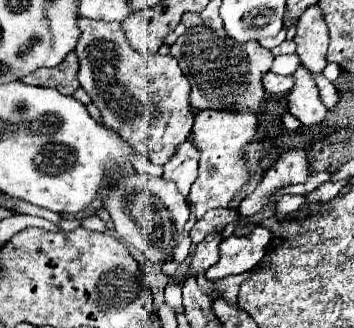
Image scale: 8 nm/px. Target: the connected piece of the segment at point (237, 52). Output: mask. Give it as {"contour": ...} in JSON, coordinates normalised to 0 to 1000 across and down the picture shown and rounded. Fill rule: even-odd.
{"contour":[[[551,79],[500,116],[483,140],[483,165],[506,183],[506,201],[540,256],[545,329],[732,348],[754,293],[737,244],[771,195],[771,165],[754,146],[726,128],[658,128],[630,85],[590,91],[585,79]]]}

